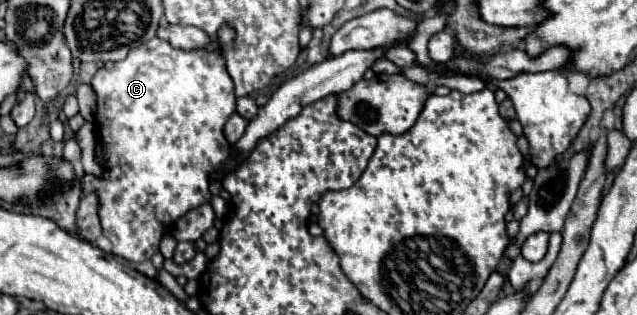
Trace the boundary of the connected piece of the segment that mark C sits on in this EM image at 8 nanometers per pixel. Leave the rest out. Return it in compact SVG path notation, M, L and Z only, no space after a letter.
M222 26L218 30L218 36L212 40L212 46L214 46L214 52L206 52L206 50L194 50L194 52L186 52L186 50L176 50L172 46L168 46L168 42L160 40L158 36L154 36L150 42L138 46L136 50L130 50L128 56L120 62L116 62L112 68L100 68L96 72L96 76L92 78L92 88L98 96L98 112L96 112L96 130L100 134L100 138L104 140L106 144L106 150L104 150L104 158L96 162L102 164L104 168L104 176L102 178L96 178L96 176L90 176L86 174L82 178L82 186L84 186L84 192L96 192L98 198L100 198L100 224L102 224L102 234L112 242L112 254L114 256L120 256L124 258L126 262L144 262L144 260L150 260L154 252L158 252L158 244L162 240L162 236L166 232L172 230L172 224L184 216L190 208L198 208L200 204L208 202L212 196L208 192L208 174L212 174L214 170L218 170L228 158L230 158L230 144L226 142L224 138L224 124L226 120L236 112L236 96L234 96L234 82L226 70L226 62L224 62L224 56L222 56L222 44L232 44L234 42L234 30L228 28L228 26Z

